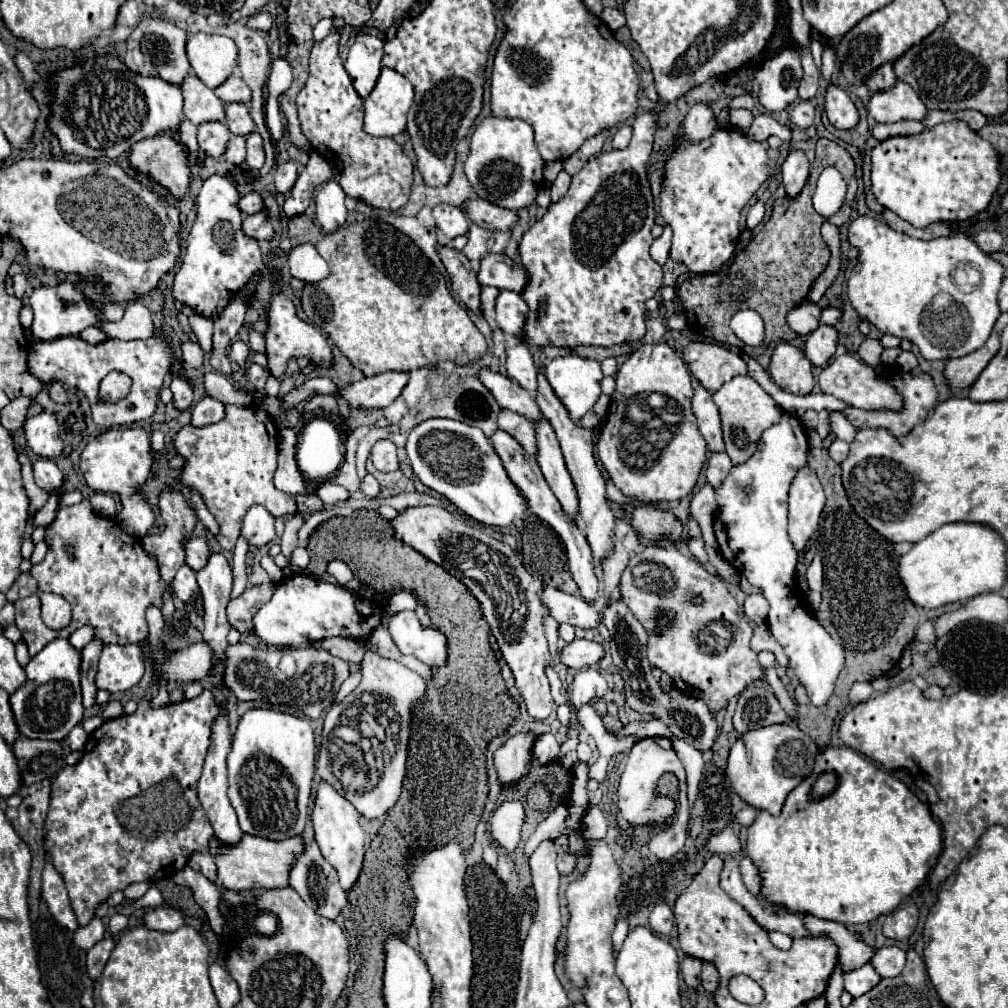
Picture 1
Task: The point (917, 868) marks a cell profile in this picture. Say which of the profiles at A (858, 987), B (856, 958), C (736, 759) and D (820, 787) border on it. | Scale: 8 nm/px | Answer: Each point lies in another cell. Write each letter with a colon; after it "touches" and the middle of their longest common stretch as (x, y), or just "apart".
A: apart
B: touches (824, 918)
C: touches (792, 790)
D: touches (817, 779)

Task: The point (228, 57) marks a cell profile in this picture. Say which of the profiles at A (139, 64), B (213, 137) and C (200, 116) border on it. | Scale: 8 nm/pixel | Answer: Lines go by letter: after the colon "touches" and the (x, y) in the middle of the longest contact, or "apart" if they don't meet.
A: touches (189, 64)
B: apart
C: touches (202, 81)

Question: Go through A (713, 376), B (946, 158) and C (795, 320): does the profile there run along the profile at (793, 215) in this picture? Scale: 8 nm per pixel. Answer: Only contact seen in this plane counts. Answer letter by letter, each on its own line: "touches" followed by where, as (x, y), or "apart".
A: touches (727, 346)
B: apart
C: touches (787, 321)

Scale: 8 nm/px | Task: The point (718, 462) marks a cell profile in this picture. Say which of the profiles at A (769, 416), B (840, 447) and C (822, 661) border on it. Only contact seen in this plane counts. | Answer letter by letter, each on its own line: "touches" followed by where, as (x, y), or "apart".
A: touches (729, 458)
B: apart
C: touches (724, 479)

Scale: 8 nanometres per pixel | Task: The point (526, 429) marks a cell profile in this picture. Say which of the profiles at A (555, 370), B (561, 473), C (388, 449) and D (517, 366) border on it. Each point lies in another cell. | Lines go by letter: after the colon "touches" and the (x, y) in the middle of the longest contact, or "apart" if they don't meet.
A: apart
B: touches (536, 439)
C: apart
D: apart

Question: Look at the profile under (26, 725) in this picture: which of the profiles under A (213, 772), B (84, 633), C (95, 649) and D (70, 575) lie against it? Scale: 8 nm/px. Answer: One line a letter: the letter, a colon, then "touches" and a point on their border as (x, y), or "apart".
A: apart
B: touches (73, 645)
C: touches (80, 682)
D: touches (49, 642)

